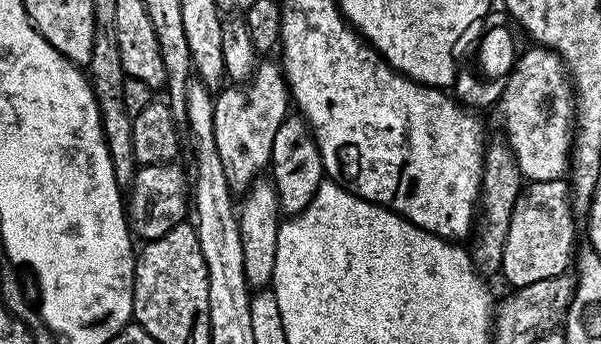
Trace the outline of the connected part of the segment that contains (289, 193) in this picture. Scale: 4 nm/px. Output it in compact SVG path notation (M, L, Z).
M300 115L285 117L282 127L278 127L278 131L274 131L274 147L270 151L268 164L270 180L273 187L276 188L280 211L284 215L301 213L310 203L310 199L314 199L320 184L326 180L318 143L314 139L312 128Z

